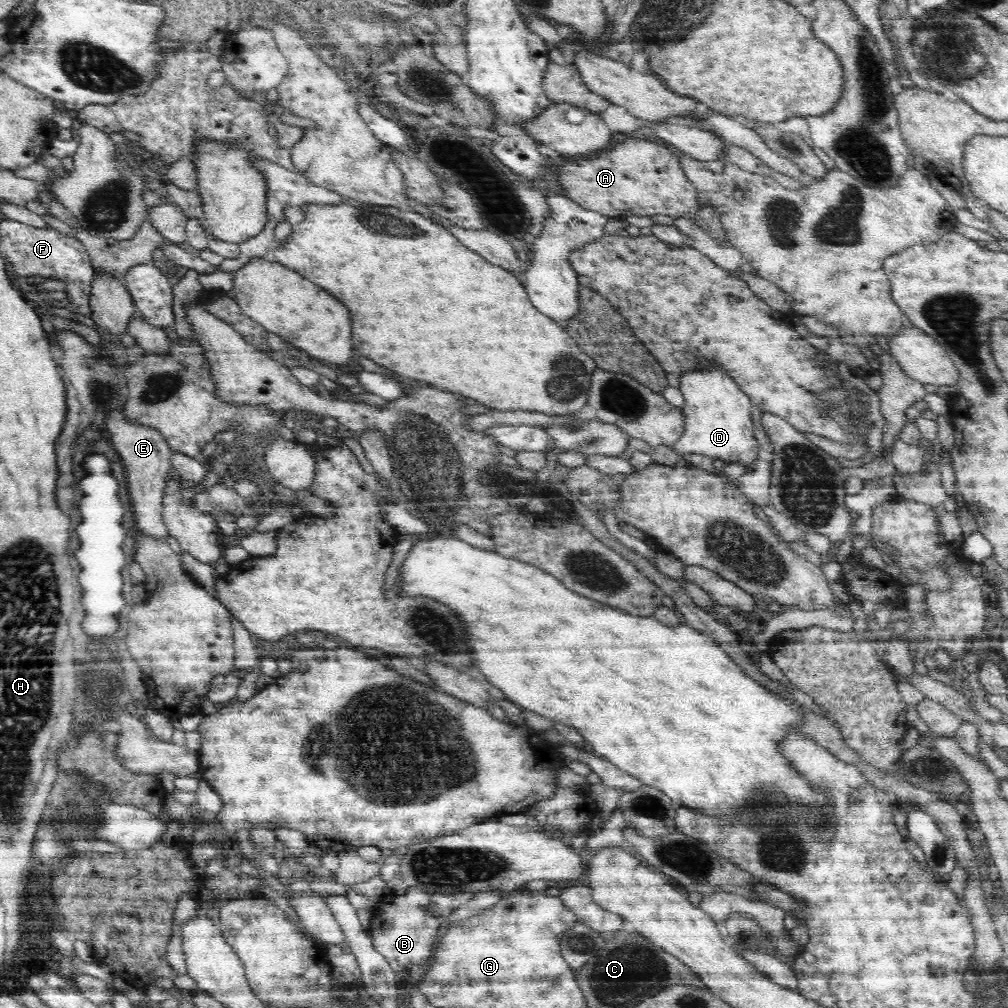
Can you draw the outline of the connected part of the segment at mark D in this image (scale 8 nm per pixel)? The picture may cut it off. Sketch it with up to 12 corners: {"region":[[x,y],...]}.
{"region":[[681,374],[676,454],[747,469],[764,457],[754,404],[732,377]]}

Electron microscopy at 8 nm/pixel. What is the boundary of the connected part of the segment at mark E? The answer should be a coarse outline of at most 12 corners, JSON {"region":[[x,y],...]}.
{"region":[[128,421],[106,428],[124,463],[136,529],[166,541],[162,514],[172,472],[158,429]]}

